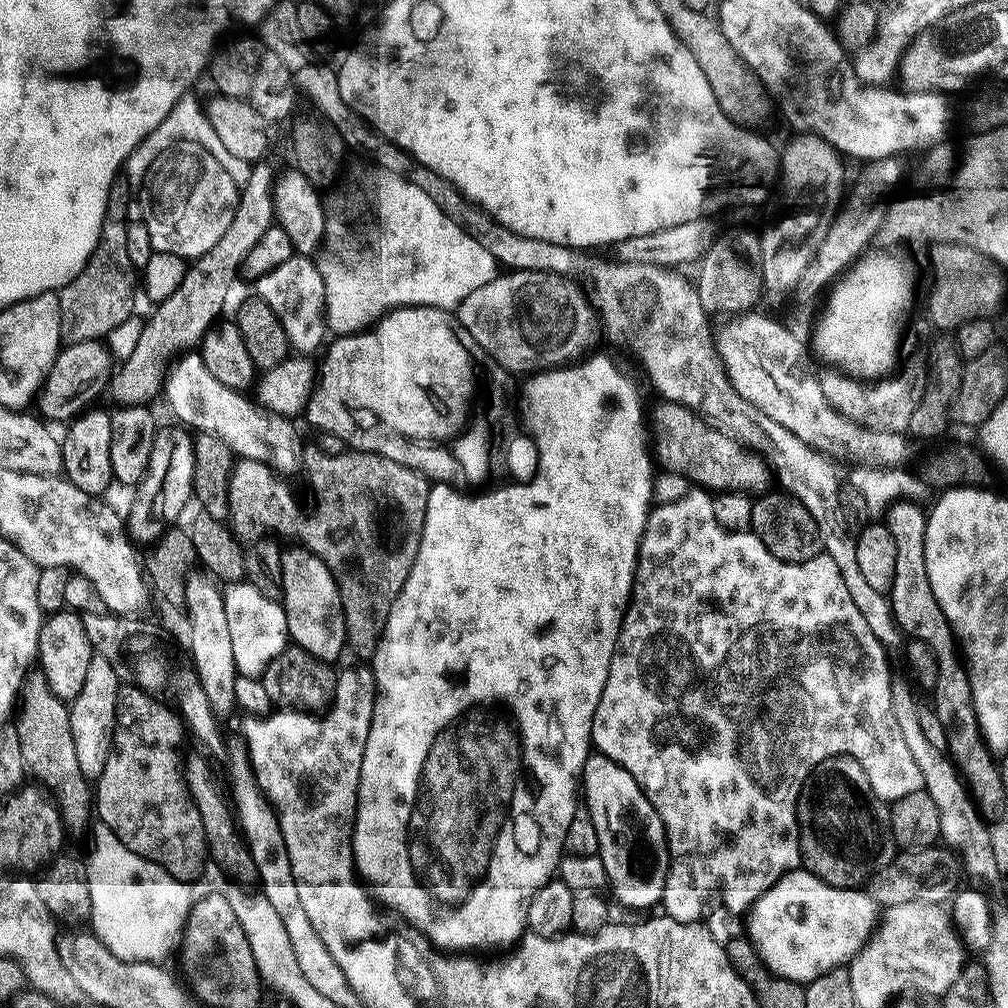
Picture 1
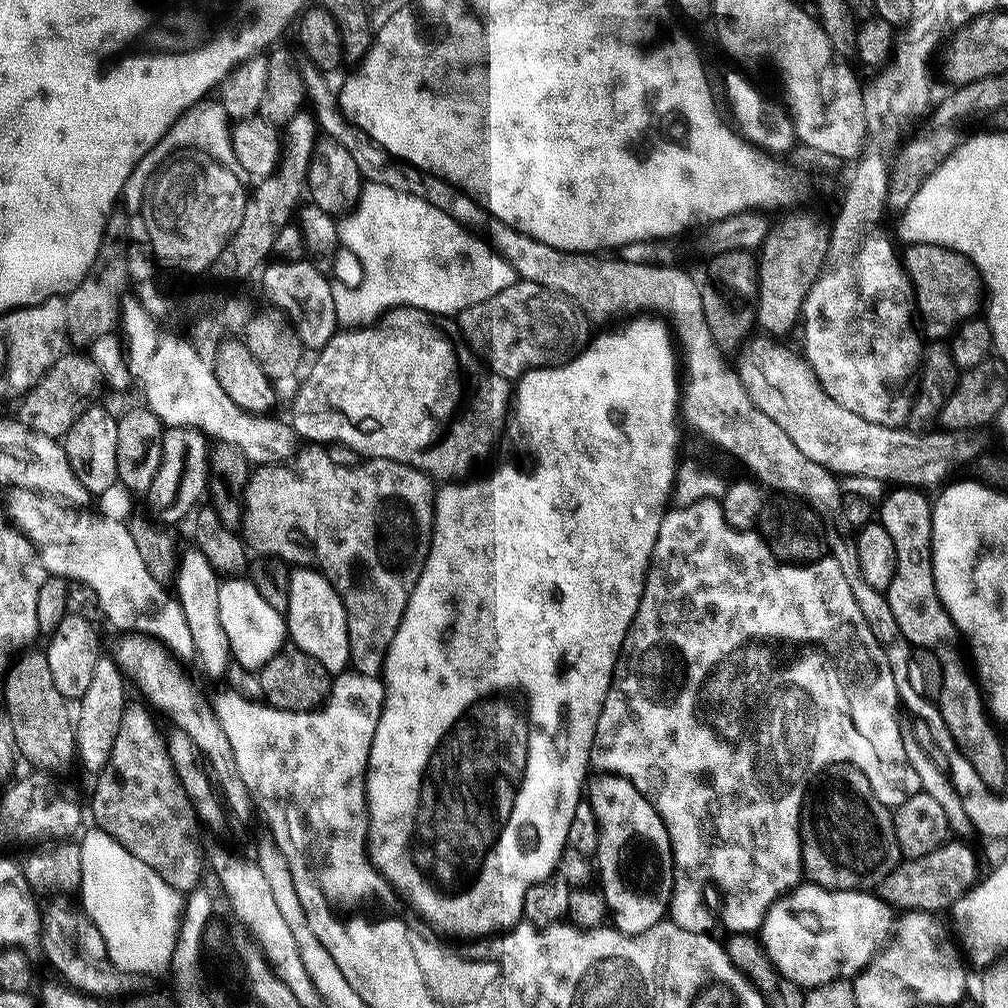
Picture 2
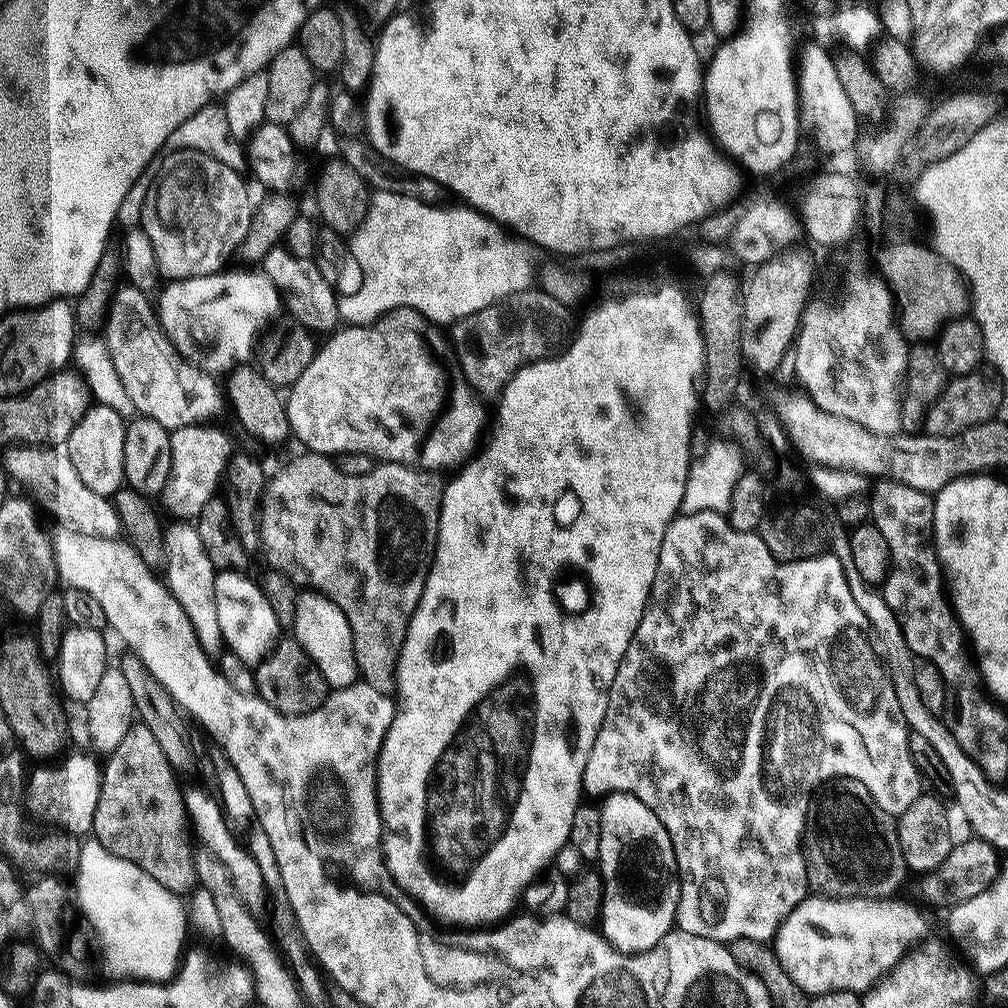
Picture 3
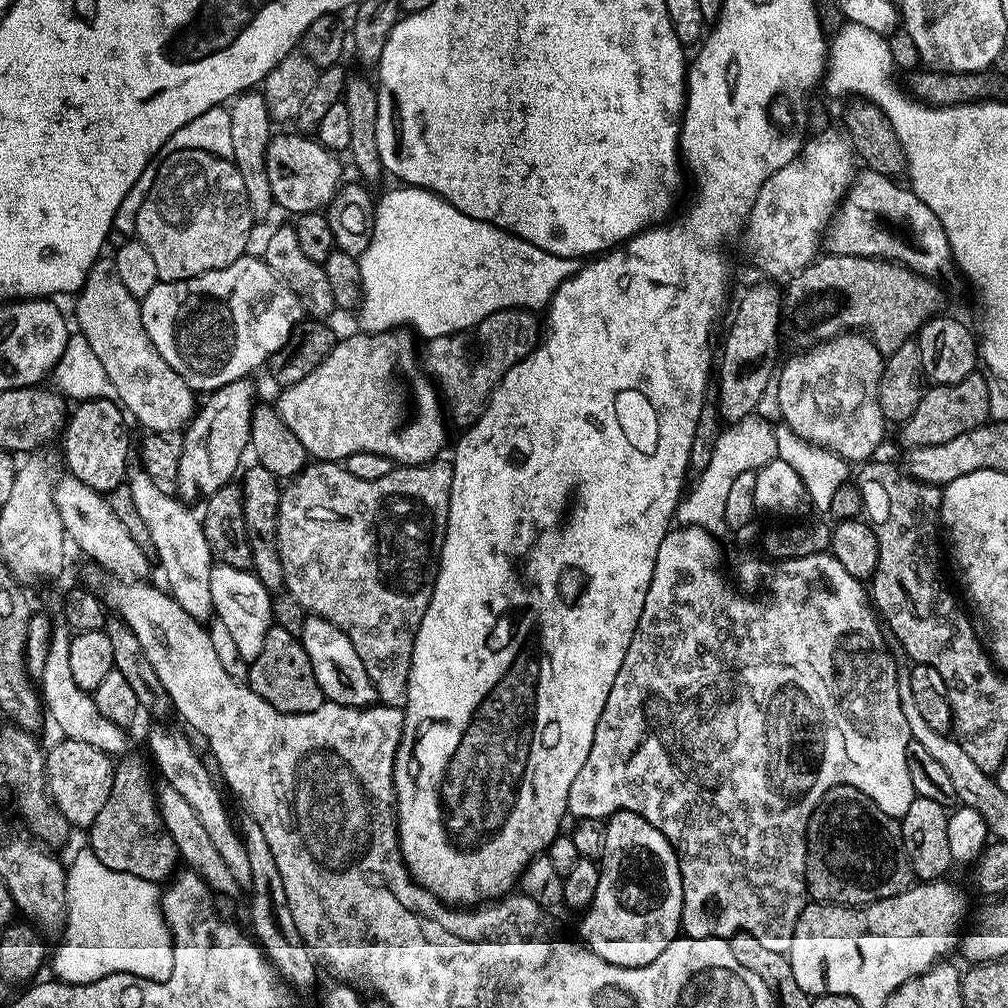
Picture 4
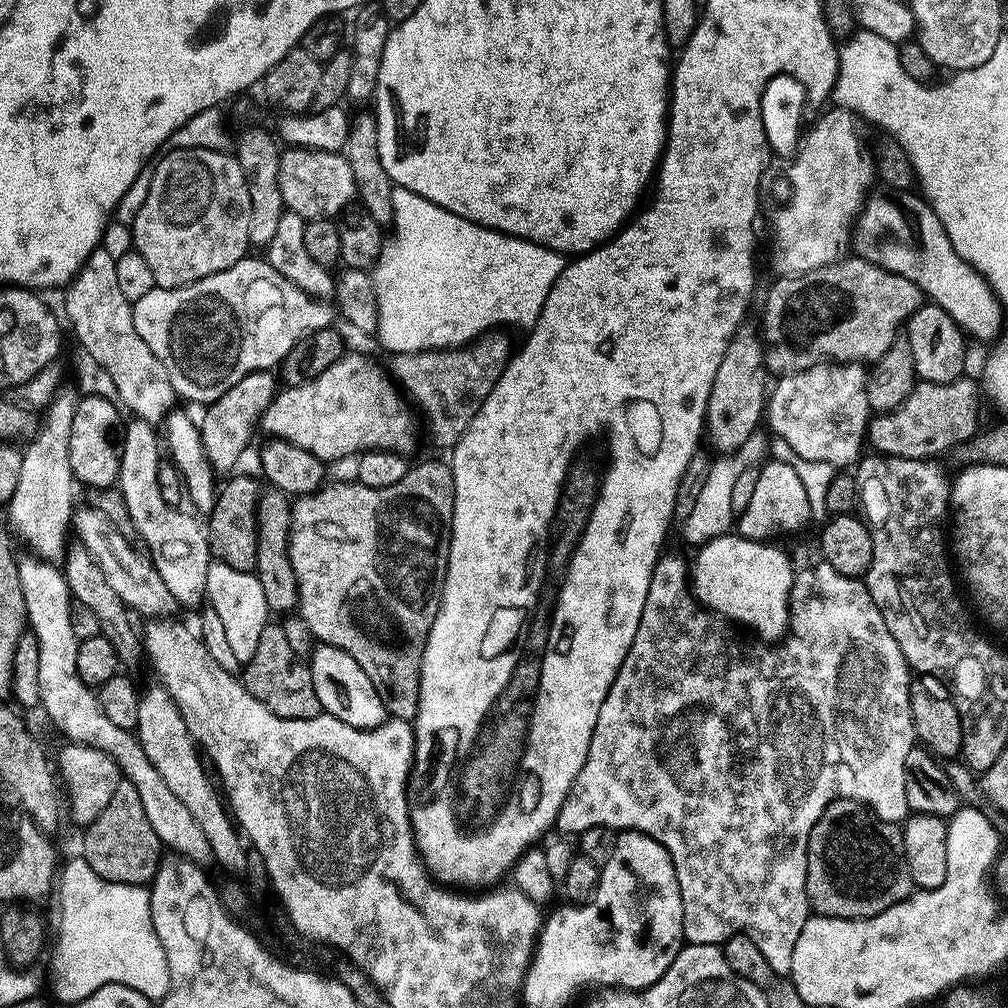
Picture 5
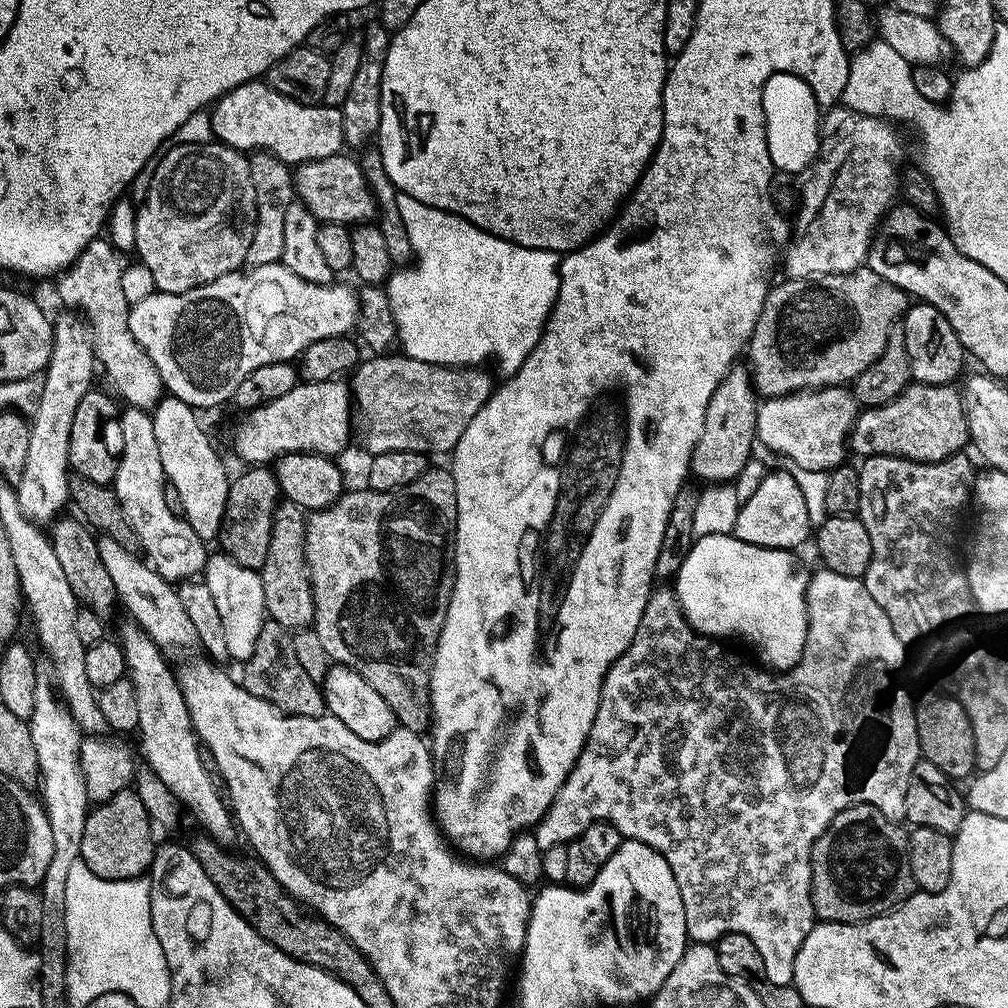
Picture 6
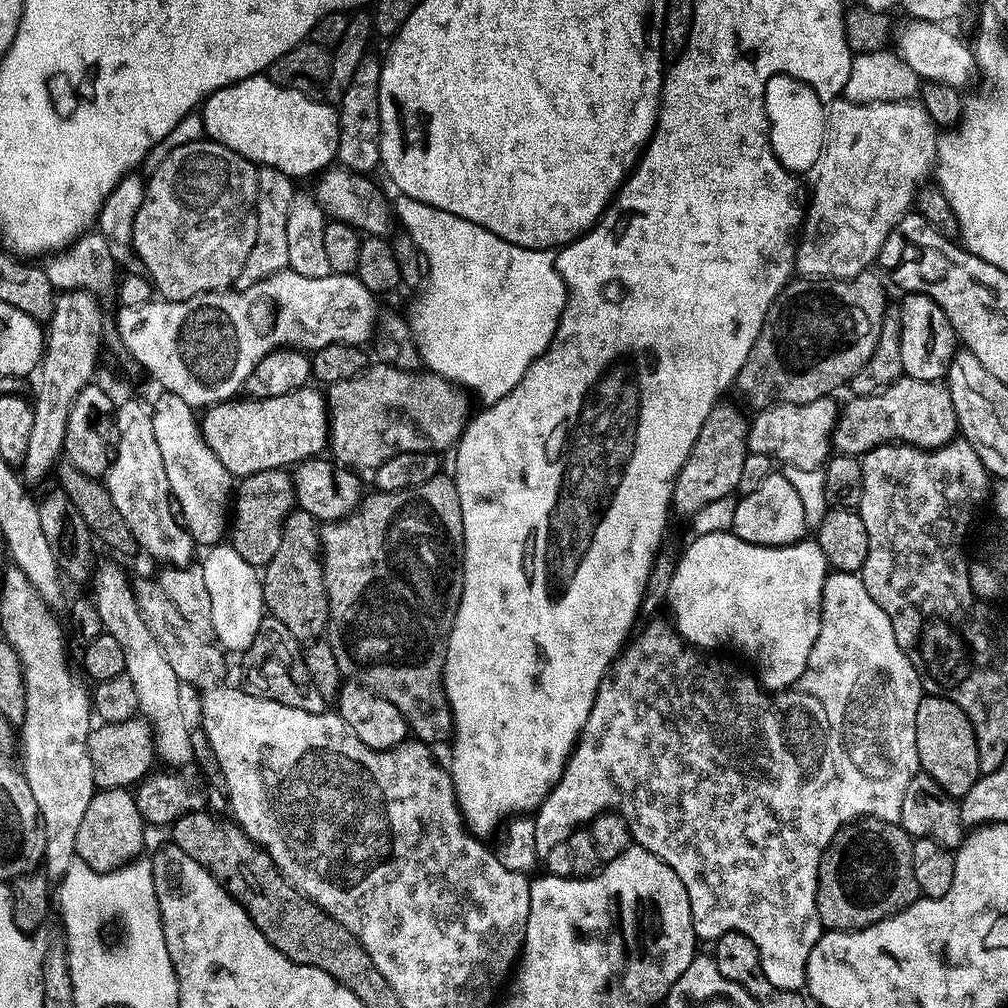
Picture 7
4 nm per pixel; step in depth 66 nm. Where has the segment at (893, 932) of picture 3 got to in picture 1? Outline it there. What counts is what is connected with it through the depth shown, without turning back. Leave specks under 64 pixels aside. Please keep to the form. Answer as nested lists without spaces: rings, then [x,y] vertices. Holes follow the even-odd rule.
[[[807,870],[785,873],[783,879],[759,897],[750,910],[746,935],[759,954],[761,962],[774,973],[798,984],[824,976],[830,970],[851,965],[860,949],[868,943],[878,924],[878,907],[867,891],[853,888],[835,888],[822,882]]]

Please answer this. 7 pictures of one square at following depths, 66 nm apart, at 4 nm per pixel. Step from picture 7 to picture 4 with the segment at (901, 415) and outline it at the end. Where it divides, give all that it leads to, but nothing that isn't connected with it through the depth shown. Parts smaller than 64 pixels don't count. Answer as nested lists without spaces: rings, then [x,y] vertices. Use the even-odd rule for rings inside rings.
[[[973,374],[962,382],[929,387],[918,404],[918,410],[899,425],[905,445],[908,448],[938,446],[938,442],[950,442],[950,438],[958,438],[958,434],[966,434],[966,430],[974,430],[985,423],[990,416],[990,387],[989,381],[985,380],[980,374]]]

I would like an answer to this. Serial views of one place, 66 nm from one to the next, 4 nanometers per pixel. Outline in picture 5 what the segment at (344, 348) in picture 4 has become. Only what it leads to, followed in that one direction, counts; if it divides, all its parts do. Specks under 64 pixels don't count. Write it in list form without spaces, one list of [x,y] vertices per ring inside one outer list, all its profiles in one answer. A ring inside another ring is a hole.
[[[341,356],[338,362],[334,362],[334,366],[322,370],[322,374],[309,378],[302,384],[293,384],[277,391],[272,397],[271,406],[263,414],[262,428],[271,437],[288,440],[325,462],[340,460],[343,456],[355,457],[374,448],[405,450],[404,448],[410,447],[416,440],[416,420],[408,409],[409,401],[404,401],[396,393],[397,385],[387,371],[384,373],[378,365],[371,364],[360,356],[350,356]]]

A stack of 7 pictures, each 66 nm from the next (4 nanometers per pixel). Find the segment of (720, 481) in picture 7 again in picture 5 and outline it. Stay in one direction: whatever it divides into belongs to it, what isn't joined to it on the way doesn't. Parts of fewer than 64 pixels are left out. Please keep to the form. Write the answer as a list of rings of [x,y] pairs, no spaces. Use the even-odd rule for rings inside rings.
[[[741,327],[728,341],[728,349],[722,353],[720,365],[712,375],[712,393],[706,401],[706,436],[712,439],[717,453],[725,454],[737,451],[752,434],[758,431],[766,416],[766,388],[764,392],[764,346],[759,335],[750,329]]]

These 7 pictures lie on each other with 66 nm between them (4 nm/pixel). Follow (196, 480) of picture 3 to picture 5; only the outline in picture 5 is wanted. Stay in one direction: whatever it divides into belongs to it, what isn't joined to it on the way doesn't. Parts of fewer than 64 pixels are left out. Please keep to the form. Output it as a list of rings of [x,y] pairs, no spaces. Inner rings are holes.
[[[268,370],[246,374],[246,378],[234,382],[234,386],[230,386],[222,398],[203,409],[204,417],[199,417],[198,425],[201,435],[206,438],[208,460],[217,473],[231,473],[240,455],[247,450],[252,440],[252,431],[258,428],[265,410],[272,404],[272,397],[278,391],[277,377],[272,375]]]

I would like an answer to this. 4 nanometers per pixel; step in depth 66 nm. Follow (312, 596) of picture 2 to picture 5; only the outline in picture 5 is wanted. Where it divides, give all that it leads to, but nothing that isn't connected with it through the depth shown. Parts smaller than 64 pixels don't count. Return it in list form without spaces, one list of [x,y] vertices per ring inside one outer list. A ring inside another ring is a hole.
[[[321,643],[313,647],[310,653],[310,667],[314,678],[314,694],[318,694],[320,707],[327,715],[367,729],[384,723],[386,713],[374,682],[346,650],[334,644]]]

